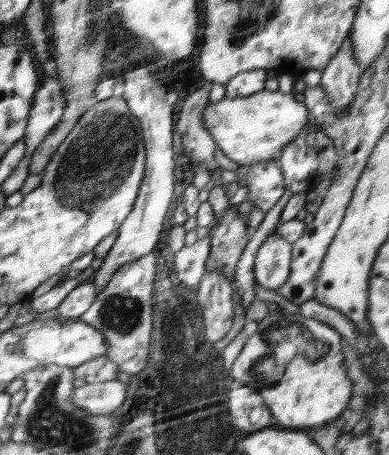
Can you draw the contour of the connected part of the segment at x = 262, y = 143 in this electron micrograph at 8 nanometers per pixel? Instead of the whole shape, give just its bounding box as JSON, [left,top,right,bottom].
[202,89,308,167]

